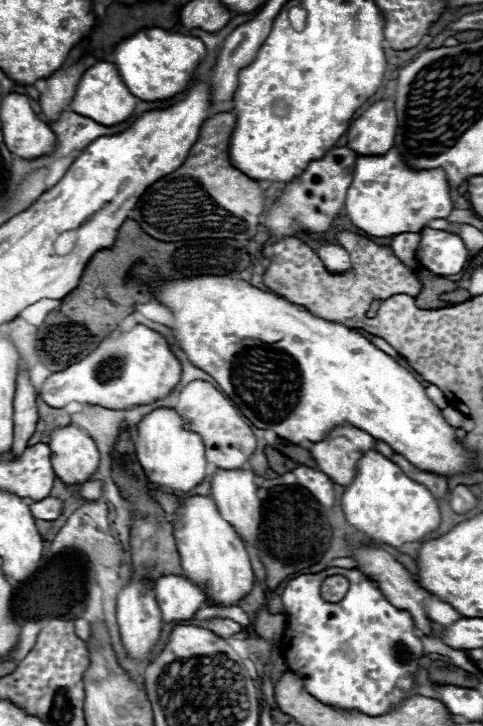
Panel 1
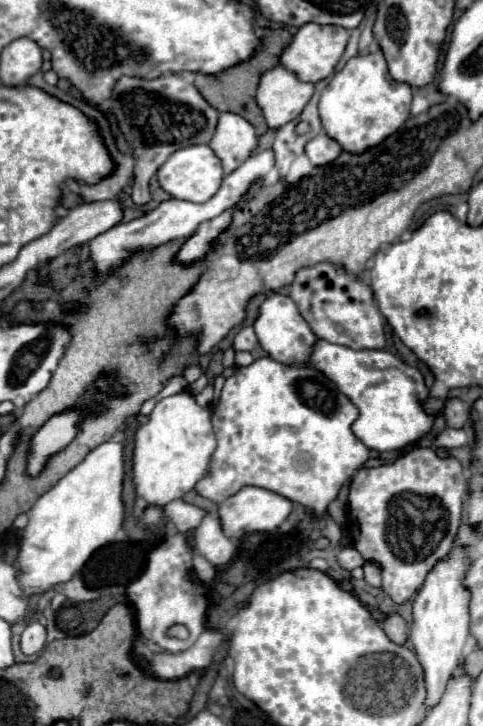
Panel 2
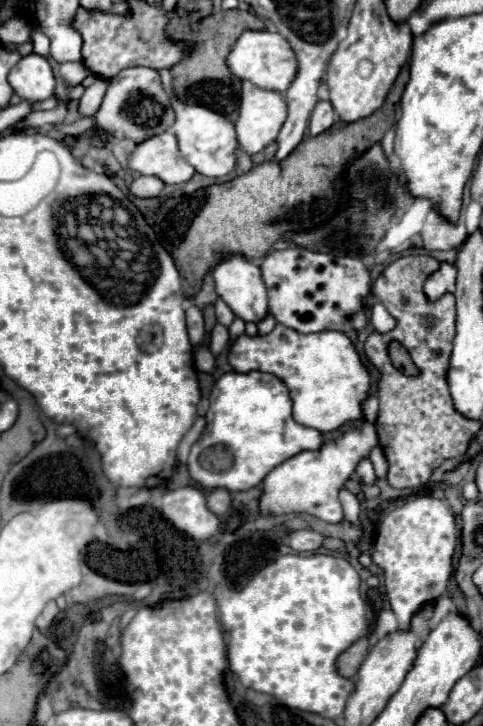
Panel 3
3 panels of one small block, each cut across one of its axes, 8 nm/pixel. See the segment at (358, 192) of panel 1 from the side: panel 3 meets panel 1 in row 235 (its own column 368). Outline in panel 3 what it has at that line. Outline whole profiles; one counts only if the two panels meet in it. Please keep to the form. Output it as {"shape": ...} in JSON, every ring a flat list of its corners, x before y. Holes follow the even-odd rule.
{"shape":[[282,324,266,336,248,338,242,334,228,354,236,372,270,372,278,376,290,390,294,408,294,420,316,428,320,432,332,432,346,422,364,420,362,402,370,396,372,376,362,364,354,344,342,332,326,330,316,334,302,334]]}

